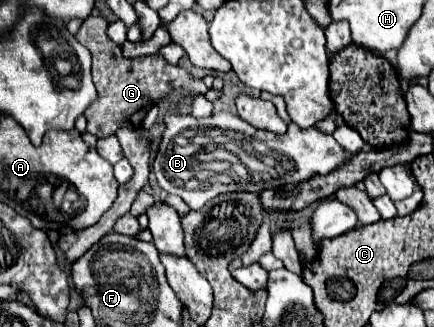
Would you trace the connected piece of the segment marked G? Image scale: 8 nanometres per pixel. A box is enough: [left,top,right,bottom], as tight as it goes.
[76,17,208,139]

